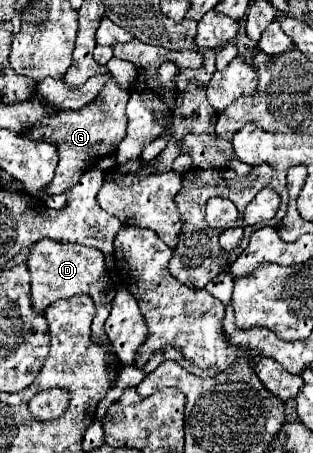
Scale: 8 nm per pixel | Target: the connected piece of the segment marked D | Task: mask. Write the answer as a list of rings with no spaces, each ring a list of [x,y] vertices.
[[[41,239],[39,243],[35,243],[27,259],[27,267],[31,271],[31,301],[35,311],[45,311],[45,307],[57,299],[67,299],[75,295],[91,295],[93,303],[97,305],[97,315],[91,325],[91,339],[95,343],[109,343],[103,331],[103,323],[109,317],[115,291],[113,291],[113,283],[111,283],[103,257],[105,255],[101,251],[95,251],[93,247],[77,245],[77,243],[61,243],[51,239]]]

